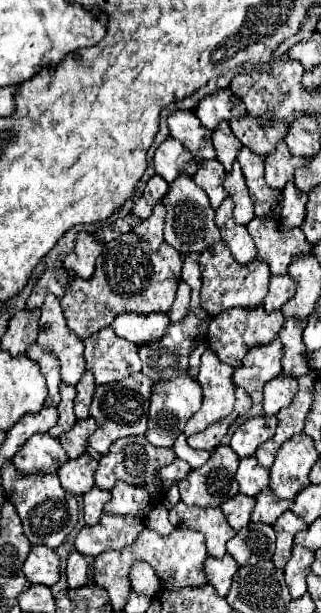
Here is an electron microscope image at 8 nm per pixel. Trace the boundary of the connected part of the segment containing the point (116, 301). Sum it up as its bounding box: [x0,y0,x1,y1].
[61,233,181,339]

